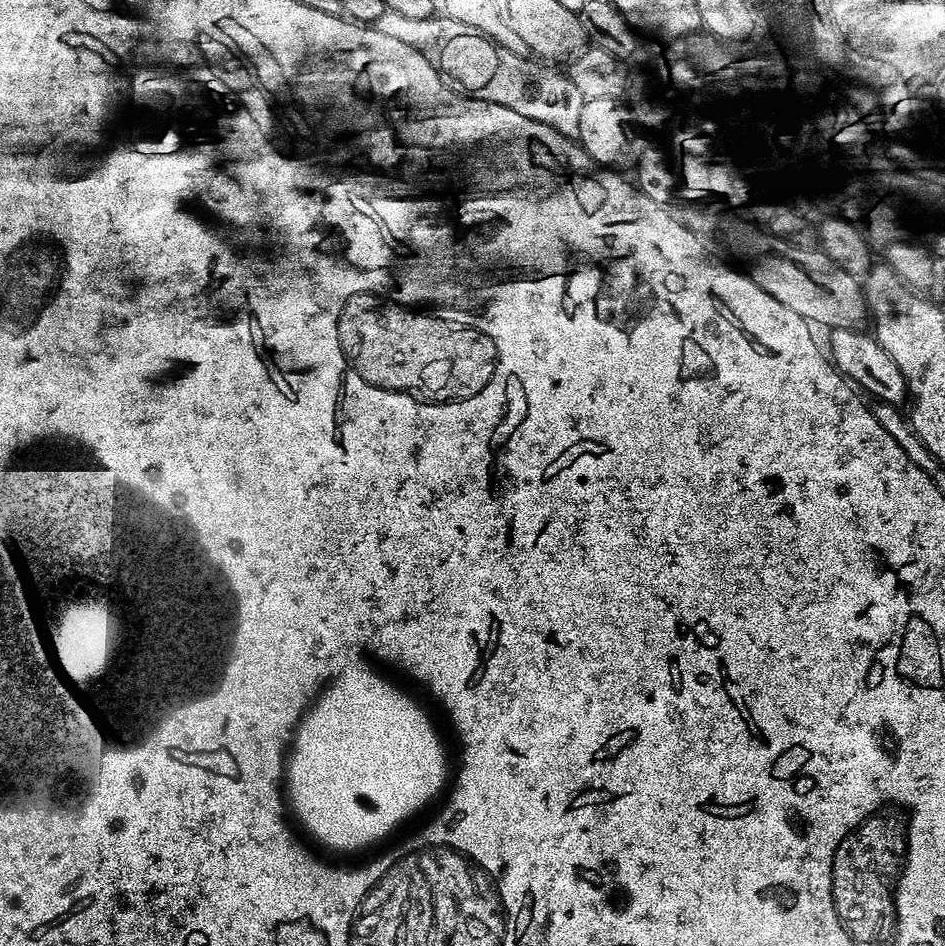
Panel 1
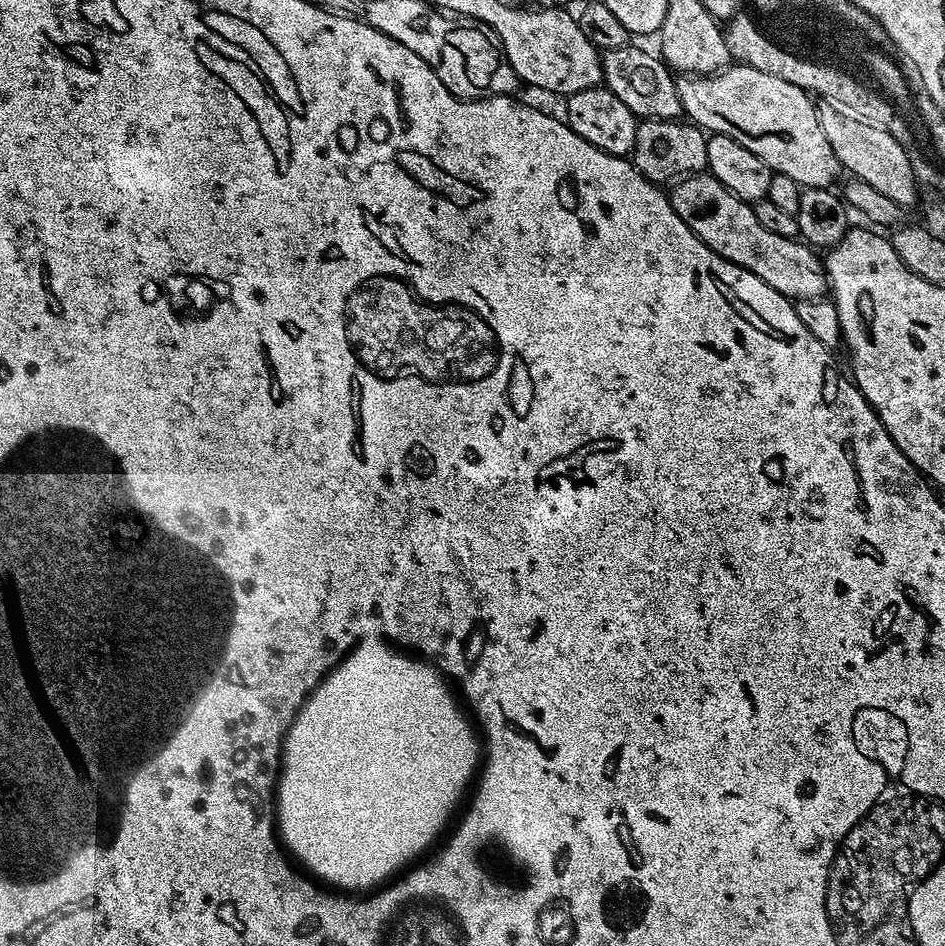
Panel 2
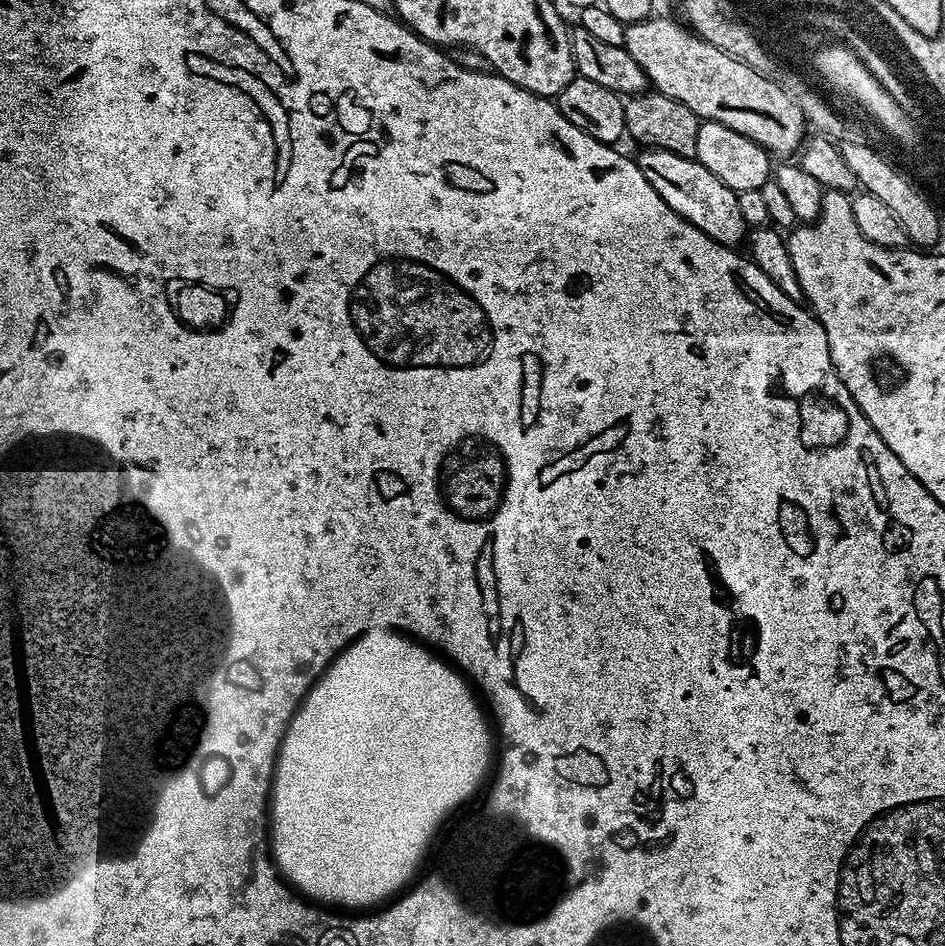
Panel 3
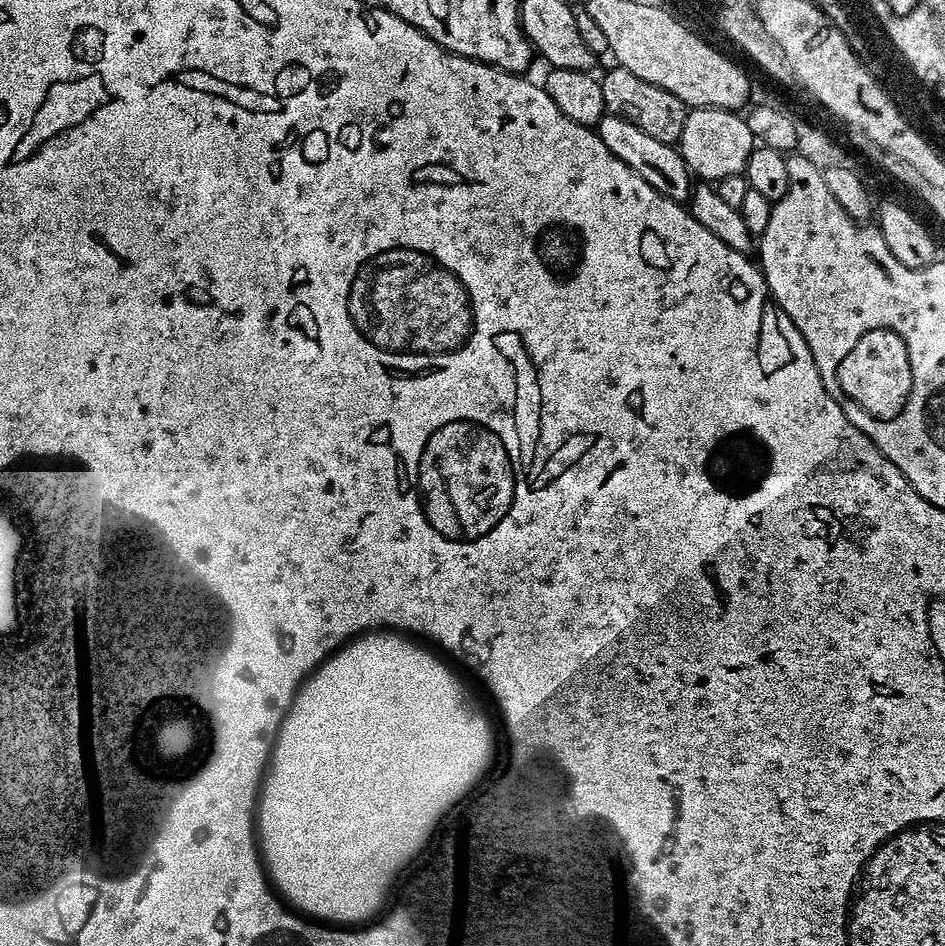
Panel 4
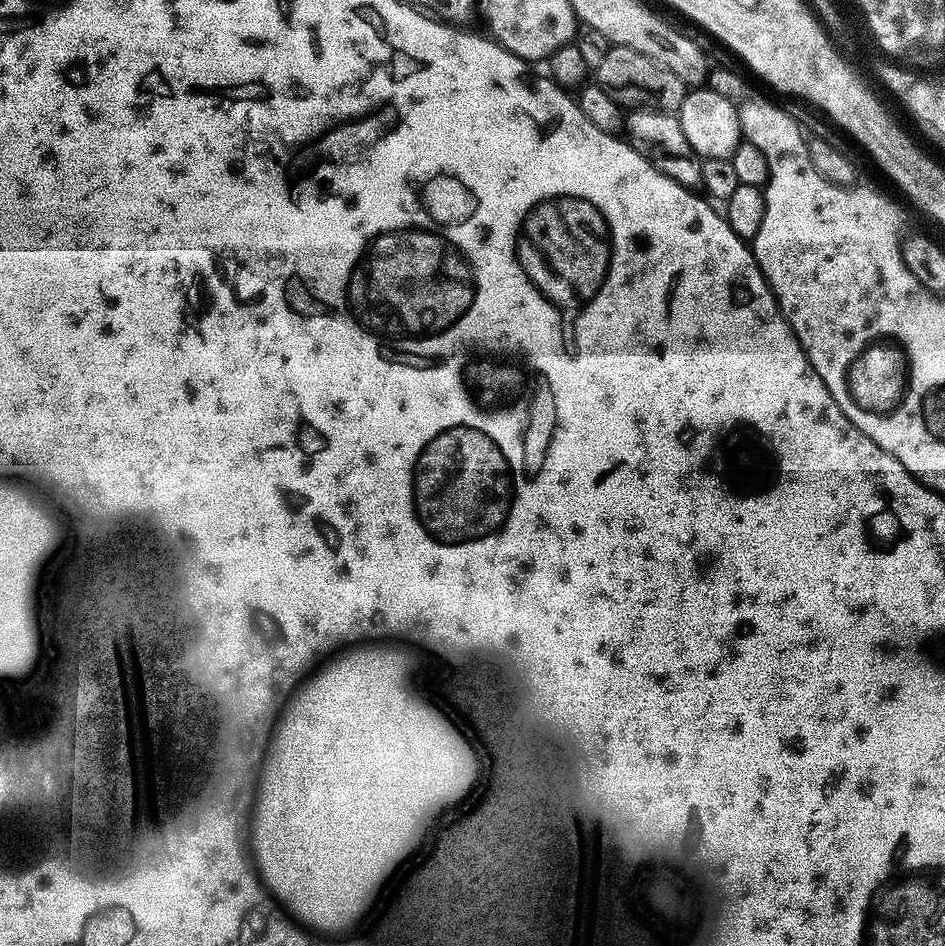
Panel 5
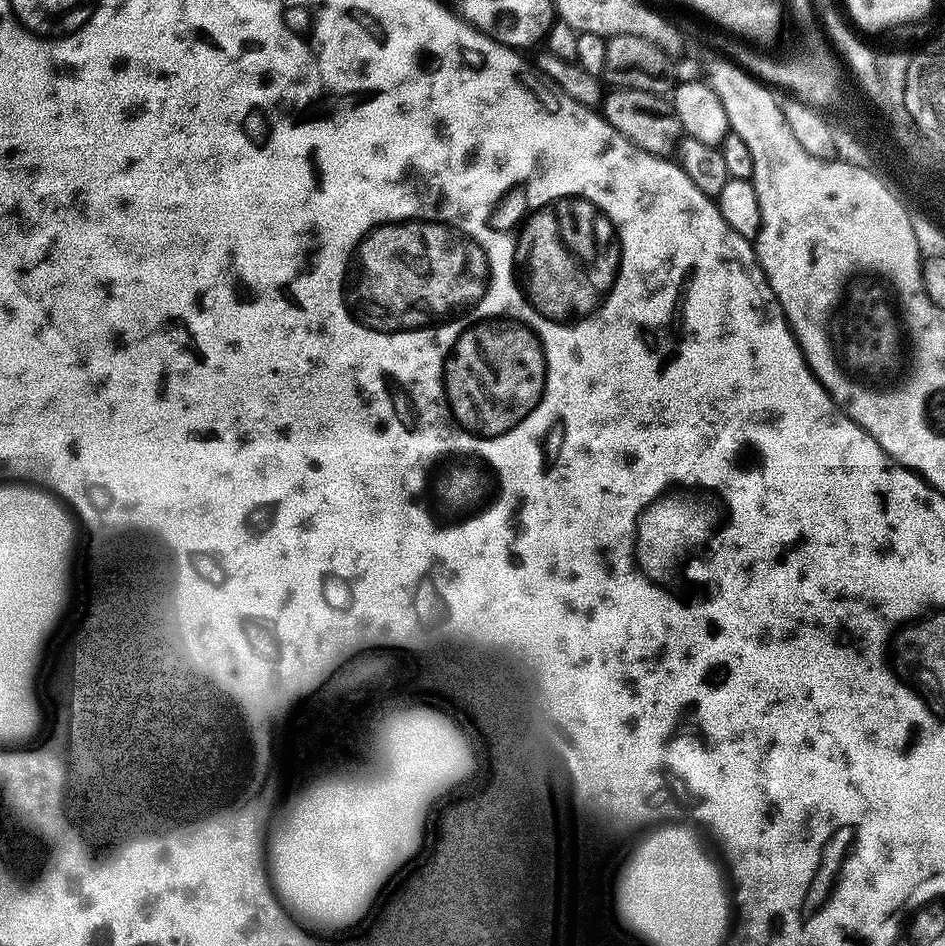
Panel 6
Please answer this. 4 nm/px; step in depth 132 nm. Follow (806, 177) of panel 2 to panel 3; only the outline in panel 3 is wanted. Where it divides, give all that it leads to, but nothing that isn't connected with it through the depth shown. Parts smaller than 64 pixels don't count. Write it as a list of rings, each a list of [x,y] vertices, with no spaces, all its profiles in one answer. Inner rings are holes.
[[[656,19],[639,20],[624,29],[624,47],[634,62],[642,66],[655,91],[682,102],[682,106],[690,106],[701,121],[722,122],[722,126],[738,130],[738,134],[768,149],[773,157],[788,158],[791,152],[801,151],[806,140],[804,114],[774,82],[767,81],[750,66],[700,39],[683,23]]]

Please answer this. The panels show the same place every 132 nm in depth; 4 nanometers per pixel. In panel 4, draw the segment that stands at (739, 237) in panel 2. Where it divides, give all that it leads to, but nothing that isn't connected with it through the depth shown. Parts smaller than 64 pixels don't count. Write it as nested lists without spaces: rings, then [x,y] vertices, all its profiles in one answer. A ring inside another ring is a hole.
[[[605,114],[600,119],[598,135],[606,150],[614,154],[614,158],[630,166],[630,170],[634,170],[638,178],[642,178],[642,182],[654,186],[658,194],[670,198],[673,202],[684,202],[691,197],[694,191],[693,177],[684,164],[684,159],[680,157],[679,151],[673,145],[658,142],[658,138],[650,138],[650,134],[638,130],[634,122],[626,122],[626,118],[618,118],[611,114]]]

